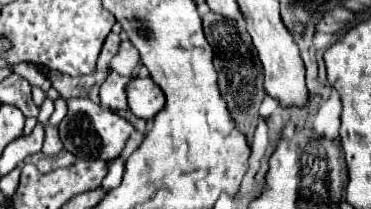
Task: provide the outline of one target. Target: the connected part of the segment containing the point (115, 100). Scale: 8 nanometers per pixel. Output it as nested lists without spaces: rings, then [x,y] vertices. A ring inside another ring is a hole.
[[[110,72],[108,78],[100,86],[100,104],[114,110],[114,112],[128,110],[126,94],[124,94],[124,88],[126,88],[128,80],[130,78],[122,78],[116,72]]]

